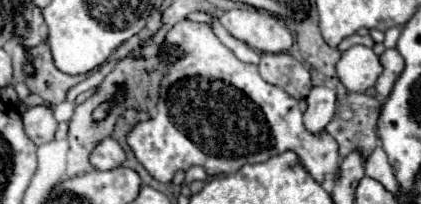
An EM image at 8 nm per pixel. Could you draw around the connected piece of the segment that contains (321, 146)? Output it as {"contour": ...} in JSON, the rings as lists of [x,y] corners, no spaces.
{"contour":[[[183,20],[175,24],[167,32],[167,42],[185,50],[185,58],[173,64],[167,76],[161,82],[161,96],[157,104],[157,116],[145,122],[139,122],[129,132],[129,146],[133,148],[137,160],[147,168],[147,172],[159,182],[171,182],[177,170],[189,170],[191,166],[203,166],[209,176],[215,174],[233,174],[245,164],[265,162],[285,150],[297,152],[301,164],[311,172],[317,182],[323,182],[327,174],[339,174],[339,146],[335,138],[323,130],[319,134],[311,134],[303,124],[303,112],[295,98],[291,98],[285,90],[267,84],[259,68],[253,64],[241,62],[221,40],[213,34],[209,24],[199,24],[191,20]]]}

